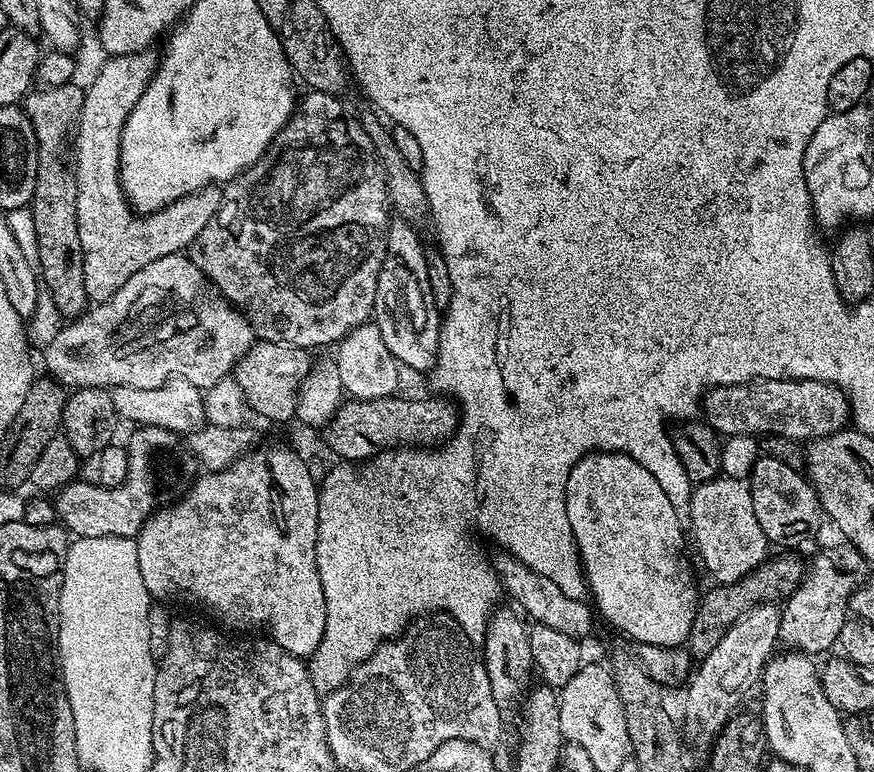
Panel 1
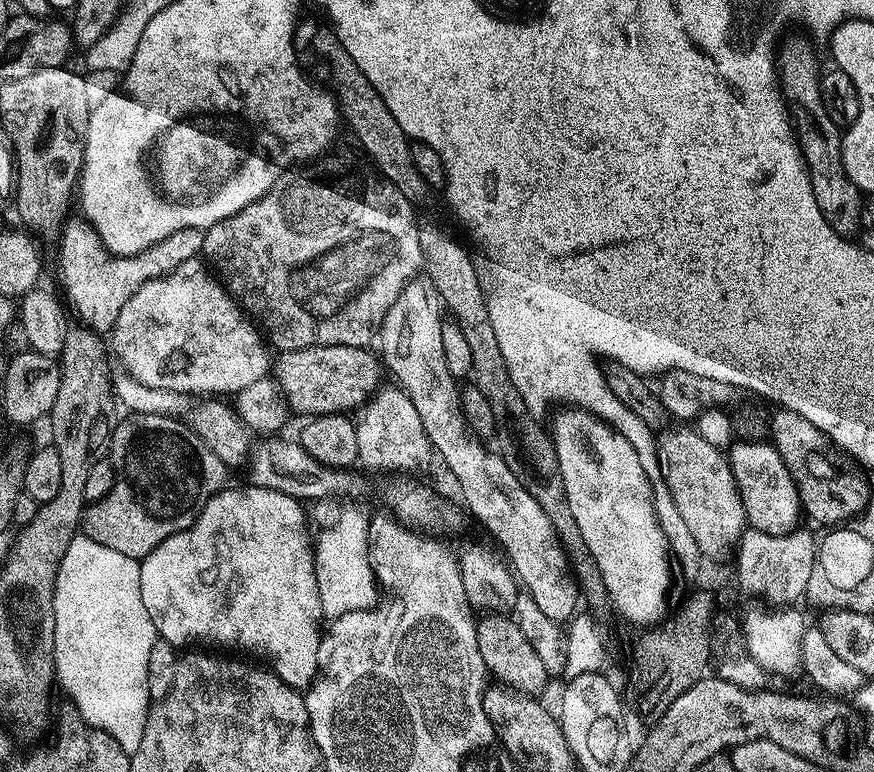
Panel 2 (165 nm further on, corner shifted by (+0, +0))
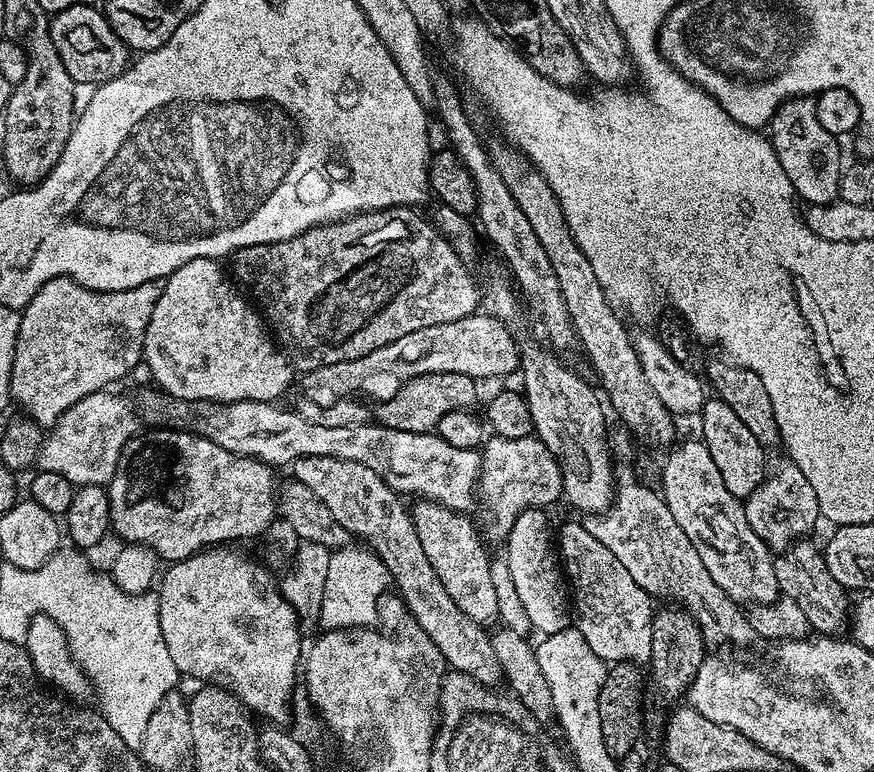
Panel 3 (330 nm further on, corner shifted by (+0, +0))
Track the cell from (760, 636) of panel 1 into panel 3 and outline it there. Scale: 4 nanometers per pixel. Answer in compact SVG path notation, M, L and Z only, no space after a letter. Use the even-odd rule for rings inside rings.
M787 454L769 455L765 459L762 482L758 490L754 490L754 494L746 497L744 509L750 530L754 530L754 534L762 538L764 545L773 550L789 548L795 540L807 537L808 531L822 520L814 486L810 486L806 474L798 470L798 466Z

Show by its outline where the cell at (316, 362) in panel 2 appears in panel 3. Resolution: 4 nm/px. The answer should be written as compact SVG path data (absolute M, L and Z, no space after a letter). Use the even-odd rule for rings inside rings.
M426 373L406 382L388 401L375 405L374 416L385 428L406 430L407 432L432 432L442 414L459 408L471 409L476 400L477 381L466 374Z

